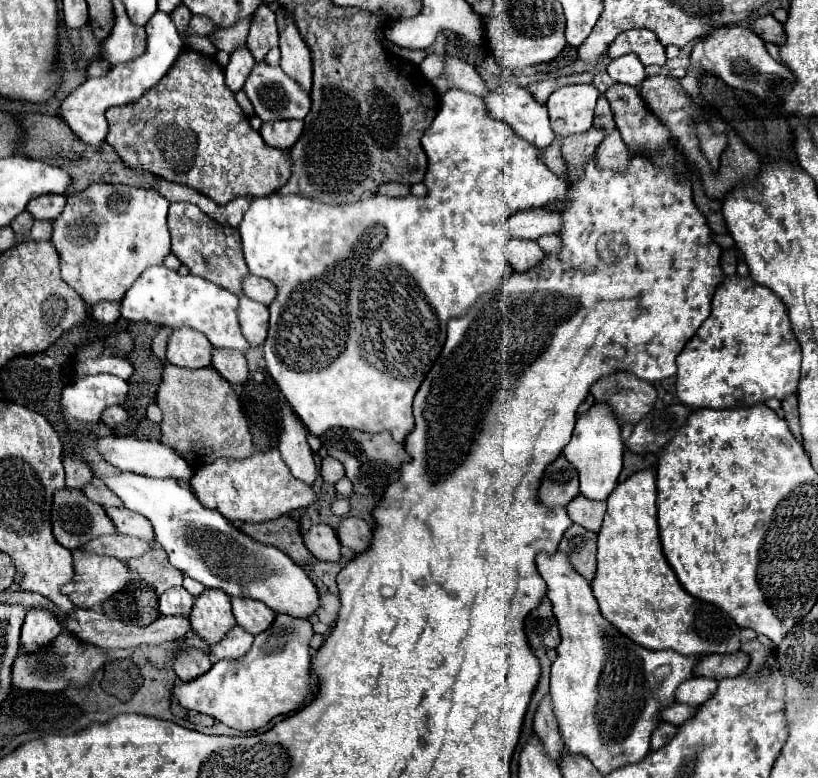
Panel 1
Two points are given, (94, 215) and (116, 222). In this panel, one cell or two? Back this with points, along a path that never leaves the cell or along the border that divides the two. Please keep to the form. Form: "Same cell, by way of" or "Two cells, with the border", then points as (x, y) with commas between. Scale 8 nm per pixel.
Same cell, by way of (104, 216)

